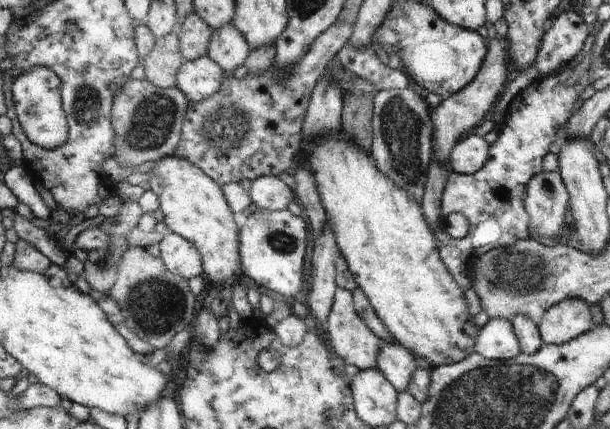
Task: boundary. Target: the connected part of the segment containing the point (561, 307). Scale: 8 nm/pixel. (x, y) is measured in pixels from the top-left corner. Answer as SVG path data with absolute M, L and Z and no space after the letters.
M566 298L553 304L542 314L537 329L540 338L548 345L561 345L593 325L589 304L578 298Z

